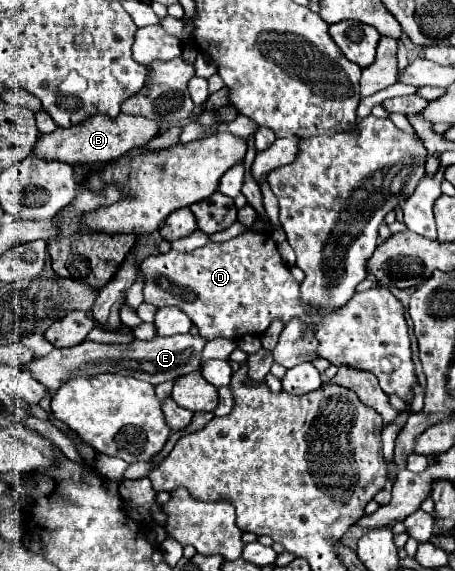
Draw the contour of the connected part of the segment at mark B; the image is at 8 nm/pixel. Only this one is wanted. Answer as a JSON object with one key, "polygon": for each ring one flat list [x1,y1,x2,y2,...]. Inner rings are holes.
{"polygon":[[119,113,115,119,105,115,89,117,85,123,79,123,75,127,57,127,53,133,45,133,37,137,37,143,33,147,33,155,45,159,45,161,61,161,69,165,93,165,93,163,107,163,113,159,119,159,129,149,147,145,155,135,159,133,157,121,149,121,145,117,131,117]]}

